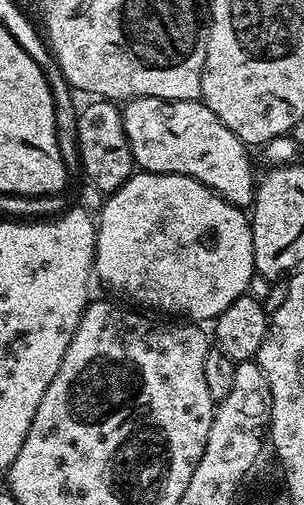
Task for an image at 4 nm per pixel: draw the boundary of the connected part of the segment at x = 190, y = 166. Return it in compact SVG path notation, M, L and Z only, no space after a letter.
M131 98L121 107L122 123L124 124L124 132L128 136L128 148L134 157L134 165L139 171L147 174L179 174L180 176L188 176L196 179L200 184L204 184L210 190L214 190L224 200L228 200L234 206L239 208L246 208L253 203L254 192L256 189L256 173L250 167L250 154L245 142L241 142L234 133L227 128L219 118L214 115L211 110L206 107L205 102L195 100L193 102L170 102L166 98Z

